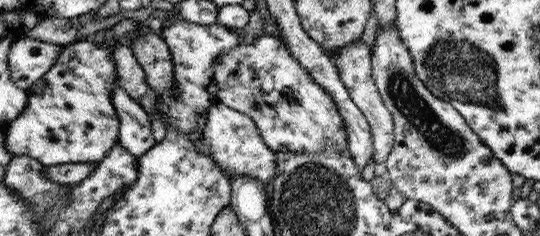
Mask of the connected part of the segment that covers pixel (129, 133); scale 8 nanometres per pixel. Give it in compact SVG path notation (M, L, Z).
M117 85L114 86L112 99L121 121L118 144L136 158L140 158L156 144L150 126L151 118L148 118L148 114L138 102L134 102L130 95Z

